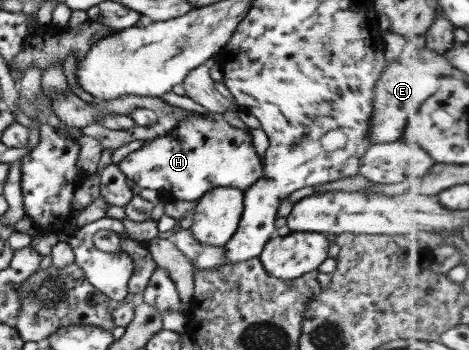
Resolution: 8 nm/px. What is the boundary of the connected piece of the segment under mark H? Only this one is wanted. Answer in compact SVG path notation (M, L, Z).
M188 113L166 134L145 140L140 149L128 153L117 166L128 180L141 189L158 191L163 200L195 201L218 186L248 189L263 173L260 164L249 133L228 125L220 114L200 118Z

